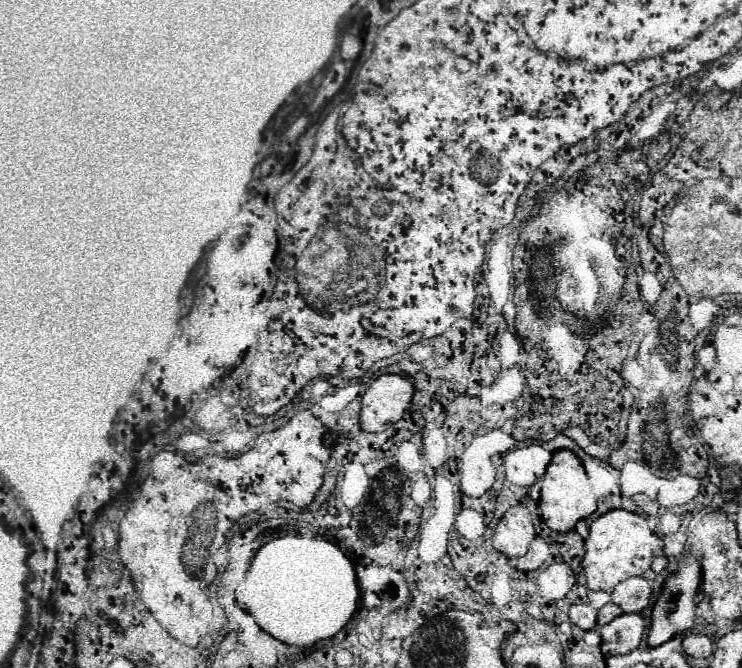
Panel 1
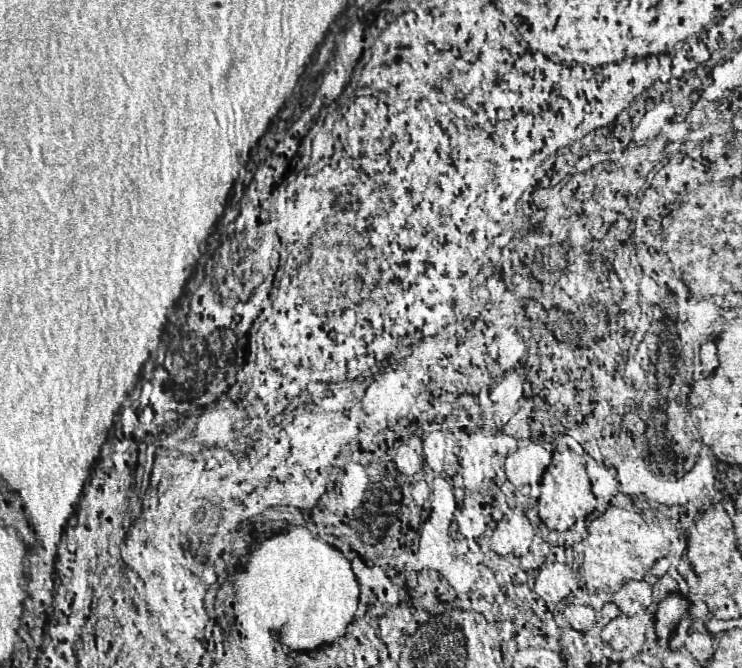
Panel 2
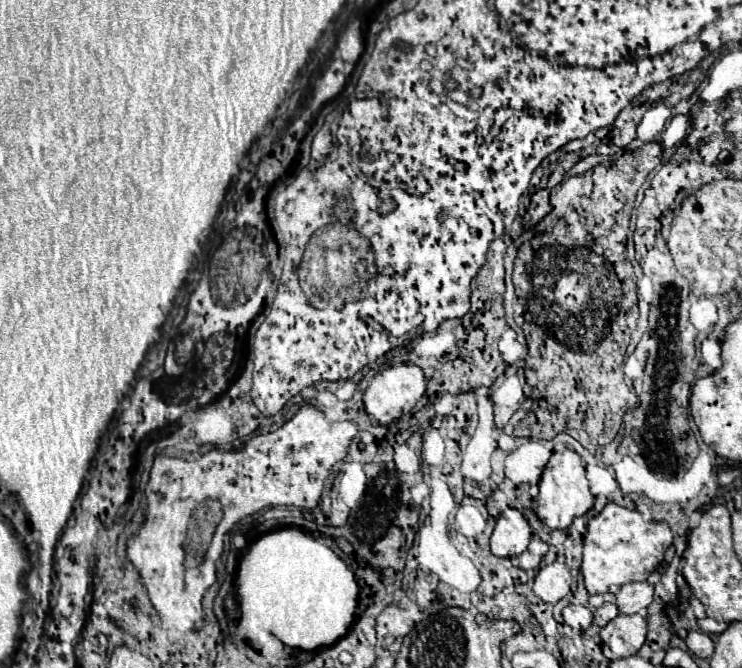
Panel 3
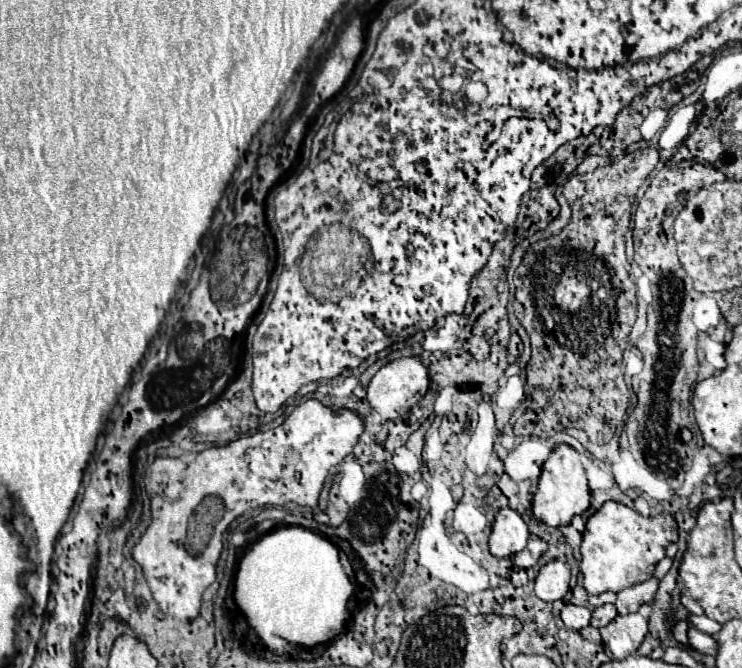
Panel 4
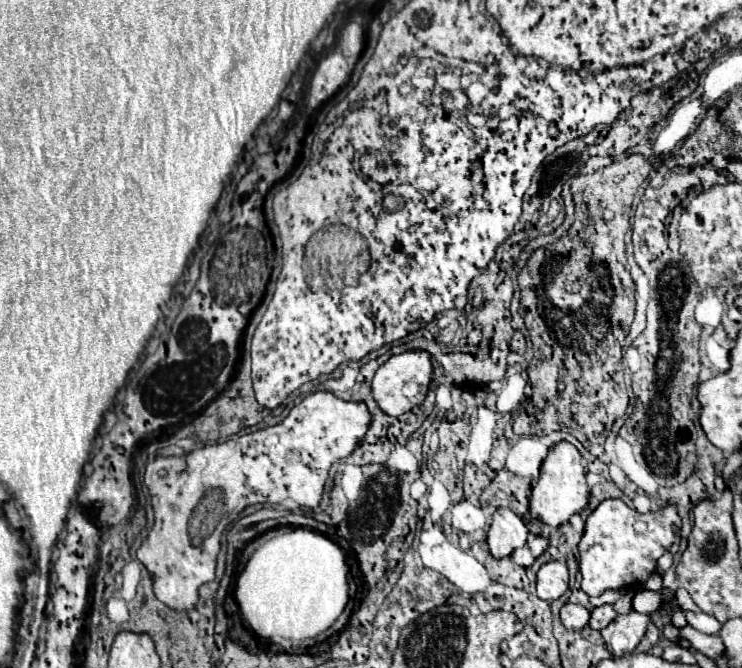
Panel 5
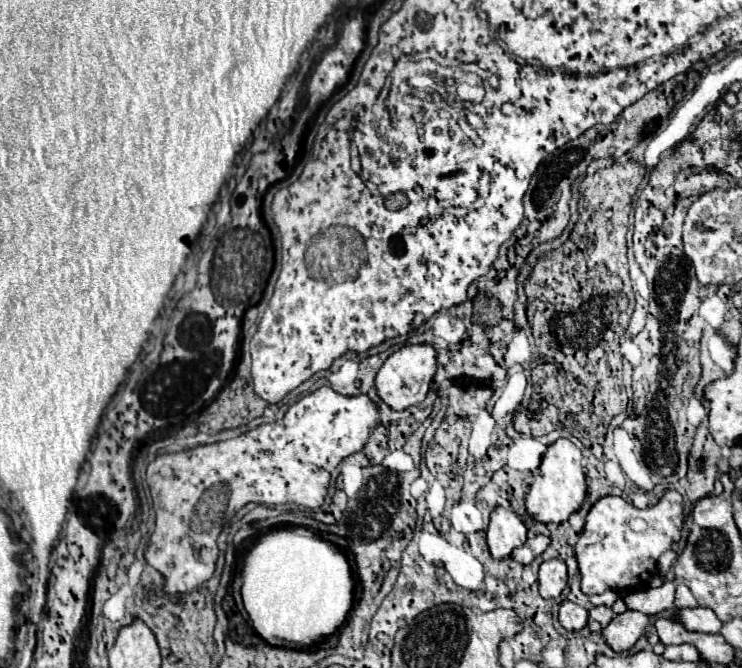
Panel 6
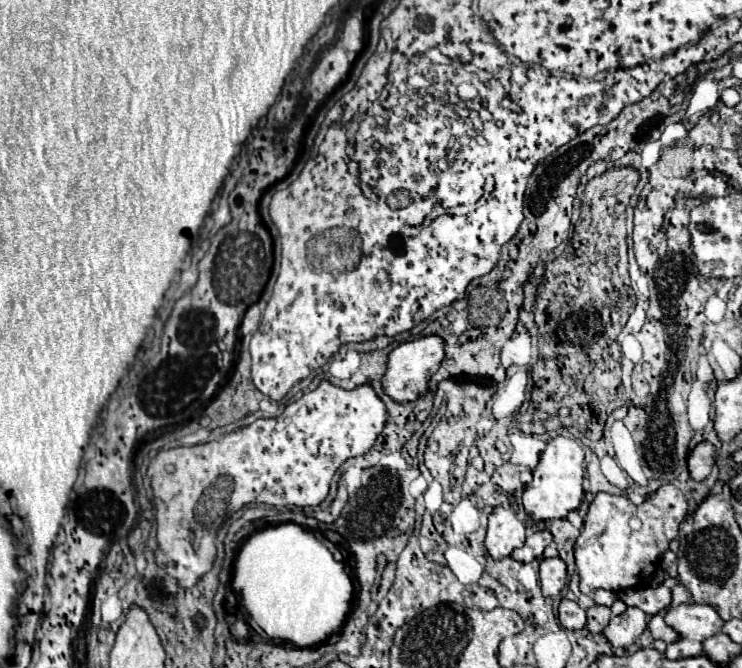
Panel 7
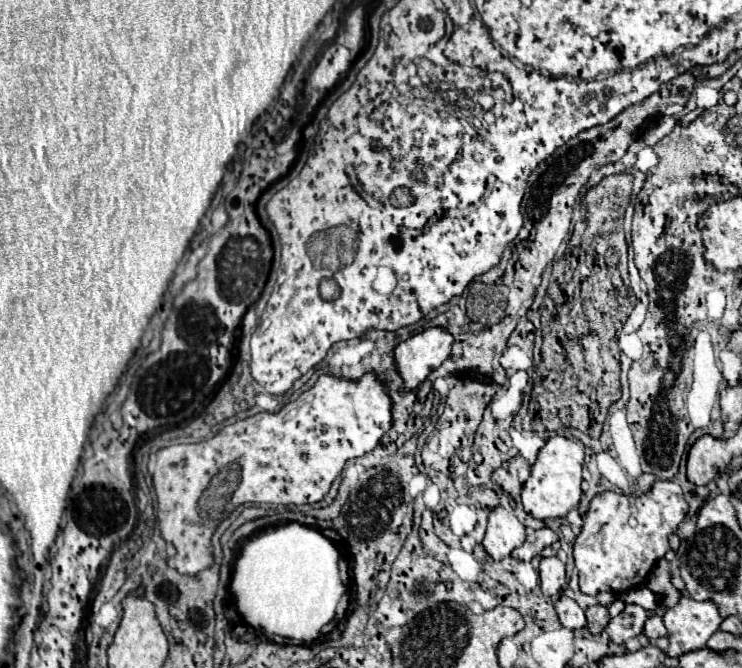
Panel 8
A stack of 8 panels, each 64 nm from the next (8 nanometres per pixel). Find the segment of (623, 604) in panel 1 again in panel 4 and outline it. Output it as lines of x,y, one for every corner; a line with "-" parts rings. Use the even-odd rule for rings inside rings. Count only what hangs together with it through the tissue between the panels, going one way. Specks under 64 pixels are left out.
652,577
646,582
630,588
624,588
622,592
618,592
616,604
614,604
618,614
637,612
642,605
652,602
657,592
658,584
659,580

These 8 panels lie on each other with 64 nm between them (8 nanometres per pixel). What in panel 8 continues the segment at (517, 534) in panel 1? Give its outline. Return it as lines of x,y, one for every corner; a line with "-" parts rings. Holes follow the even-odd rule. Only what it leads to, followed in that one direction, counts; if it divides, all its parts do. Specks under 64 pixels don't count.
498,506
488,516
488,528
486,528
482,546
498,562
498,560
510,556
510,552
514,548
524,544
524,540
526,540
524,532
526,530
520,524
520,520
510,510

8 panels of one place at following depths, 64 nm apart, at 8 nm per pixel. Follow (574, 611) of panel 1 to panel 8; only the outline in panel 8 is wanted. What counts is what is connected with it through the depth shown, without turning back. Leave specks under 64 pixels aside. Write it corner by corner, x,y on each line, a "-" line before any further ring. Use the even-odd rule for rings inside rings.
560,596
554,604
556,612
558,612
558,618
560,618
560,624
570,628
570,630
580,630
586,626
586,616
584,616
584,610
568,596

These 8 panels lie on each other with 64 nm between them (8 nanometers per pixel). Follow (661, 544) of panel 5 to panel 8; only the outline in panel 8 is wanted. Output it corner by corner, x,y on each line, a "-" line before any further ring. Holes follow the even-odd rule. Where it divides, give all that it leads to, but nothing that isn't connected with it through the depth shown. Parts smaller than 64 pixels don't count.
656,480
654,486
640,496
626,496
616,492
596,494
584,516
582,532
574,542
574,560
580,574
580,592
596,596
598,592
626,592
632,588
642,588
654,564
670,550
668,536
676,532
678,524
686,518
686,512
688,504
684,500
682,488
672,480

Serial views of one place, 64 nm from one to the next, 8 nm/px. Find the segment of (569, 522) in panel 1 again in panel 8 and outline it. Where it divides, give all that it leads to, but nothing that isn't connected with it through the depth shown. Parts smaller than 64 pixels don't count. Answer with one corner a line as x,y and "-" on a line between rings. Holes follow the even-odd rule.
552,436
540,448
536,462
532,464
530,478
522,486
524,510
540,520
562,518
574,506
578,506
582,496
582,464
584,464
584,444
564,436

